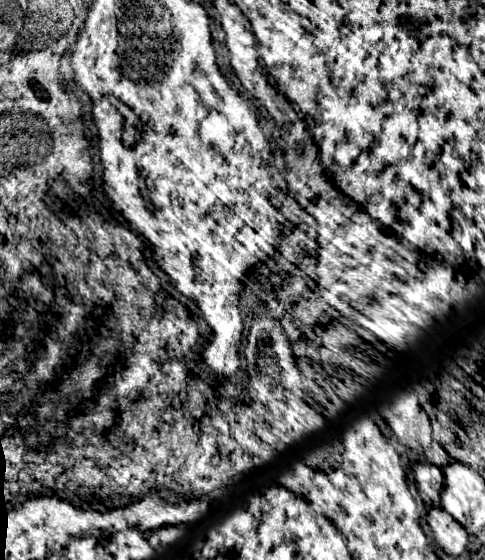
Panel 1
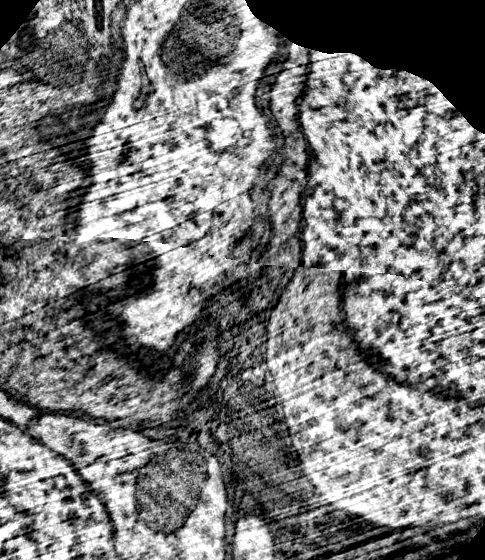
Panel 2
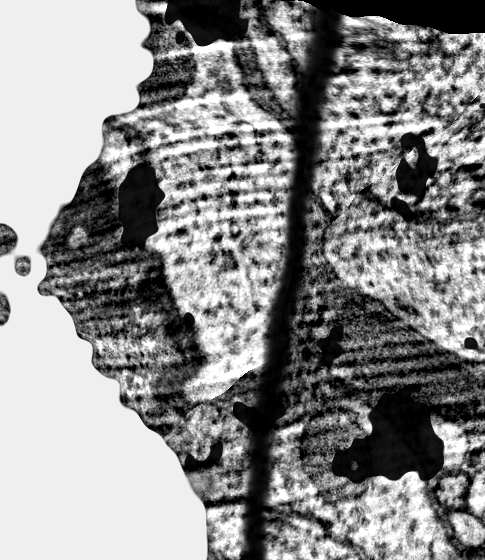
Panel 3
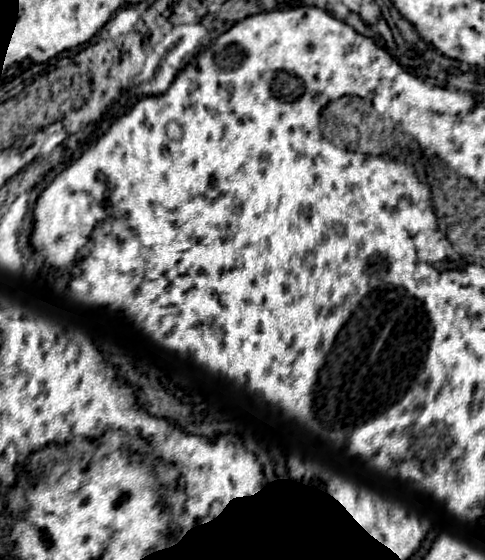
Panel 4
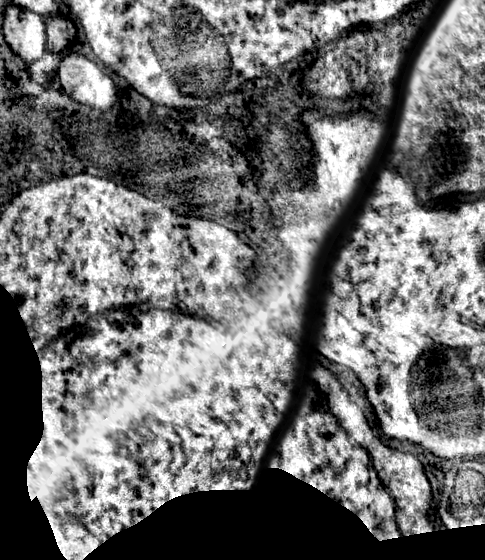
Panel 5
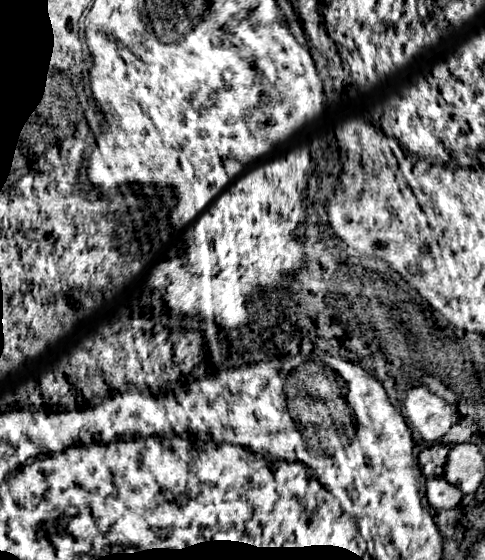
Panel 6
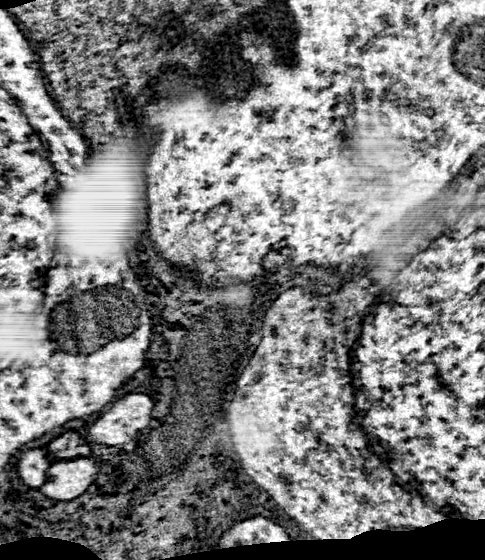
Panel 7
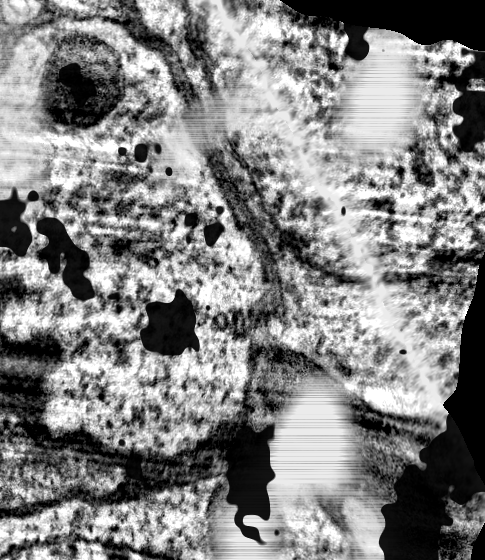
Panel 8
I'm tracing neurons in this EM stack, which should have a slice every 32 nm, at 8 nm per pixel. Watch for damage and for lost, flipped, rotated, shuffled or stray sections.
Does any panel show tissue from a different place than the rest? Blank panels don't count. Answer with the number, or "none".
4

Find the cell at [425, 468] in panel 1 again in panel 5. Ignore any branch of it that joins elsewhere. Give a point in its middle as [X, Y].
[60, 34]

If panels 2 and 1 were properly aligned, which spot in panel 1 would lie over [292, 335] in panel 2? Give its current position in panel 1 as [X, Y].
[370, 290]

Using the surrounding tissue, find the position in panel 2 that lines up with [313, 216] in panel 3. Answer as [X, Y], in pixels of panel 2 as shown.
[288, 253]

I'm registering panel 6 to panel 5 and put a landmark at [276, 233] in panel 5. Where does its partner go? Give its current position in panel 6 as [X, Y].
[300, 224]

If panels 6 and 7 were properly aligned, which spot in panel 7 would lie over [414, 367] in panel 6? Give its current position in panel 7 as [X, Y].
[173, 387]

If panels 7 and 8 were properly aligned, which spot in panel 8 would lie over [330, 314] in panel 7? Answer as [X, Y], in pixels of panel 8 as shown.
[297, 291]

